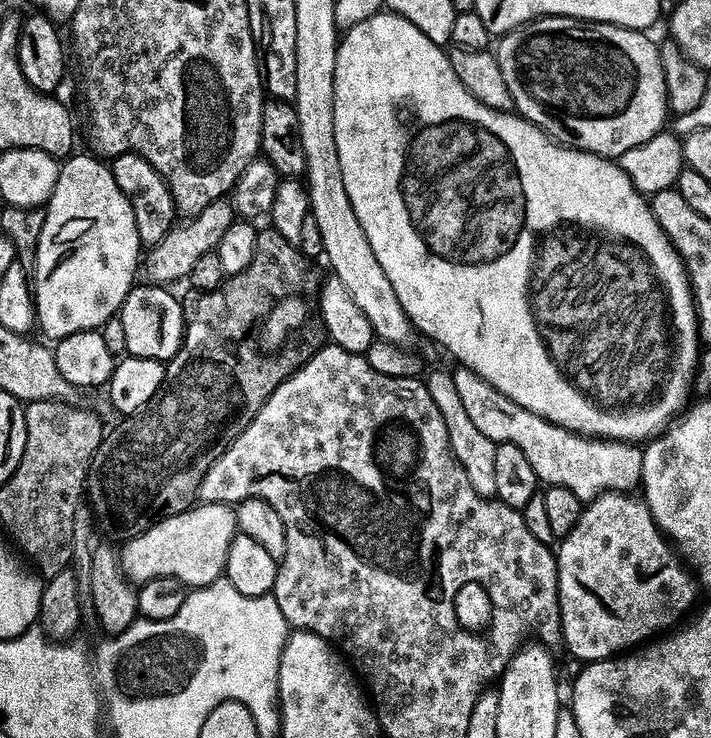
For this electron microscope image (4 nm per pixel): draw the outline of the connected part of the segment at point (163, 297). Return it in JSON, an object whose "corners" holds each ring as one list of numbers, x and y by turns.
{"corners":[[137,286,133,288,132,292,126,298,126,302,120,307,118,313,118,325,120,324,120,328,124,331,124,344,128,347,126,350,128,356,137,356,138,358,150,358,151,360,163,360,165,362,170,362,175,358,176,355,179,354,180,348,184,344,184,305,178,299,176,301,175,291,169,290,164,286,147,286,148,288,143,288,143,286]]}

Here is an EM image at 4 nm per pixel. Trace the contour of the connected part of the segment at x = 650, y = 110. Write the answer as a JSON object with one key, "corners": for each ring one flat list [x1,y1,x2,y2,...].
{"corners":[[546,16,508,33,497,43,500,45,495,45,494,55,498,66,502,66,502,75,506,77,506,86,510,86,519,115,565,148,576,148,616,162,630,150,642,147,663,133,664,123,670,120,660,44,650,37,613,24,593,24,569,16]]}

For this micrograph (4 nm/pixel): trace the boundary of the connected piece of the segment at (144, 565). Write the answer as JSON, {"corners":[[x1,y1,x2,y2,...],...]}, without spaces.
{"corners":[[205,504,153,523,150,530,133,536,120,552,120,566,133,585,143,586,158,578,178,578,189,590,208,588,227,573,230,546,238,534,235,511,227,504]]}

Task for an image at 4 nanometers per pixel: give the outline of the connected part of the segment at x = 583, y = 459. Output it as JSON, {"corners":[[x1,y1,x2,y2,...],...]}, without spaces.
{"corners":[[463,366,455,369,454,386,458,386,458,394,474,426,478,426,478,430,482,430,482,434,486,434,486,438,493,440,496,445,518,446,518,450,526,454,530,466,534,466,534,474,538,474,541,485,572,490,585,502,597,500,610,492,632,494,641,487,644,479,643,447,567,432,565,428,559,428,538,414,518,406,518,402,506,398,506,394,494,390,494,386]]}

